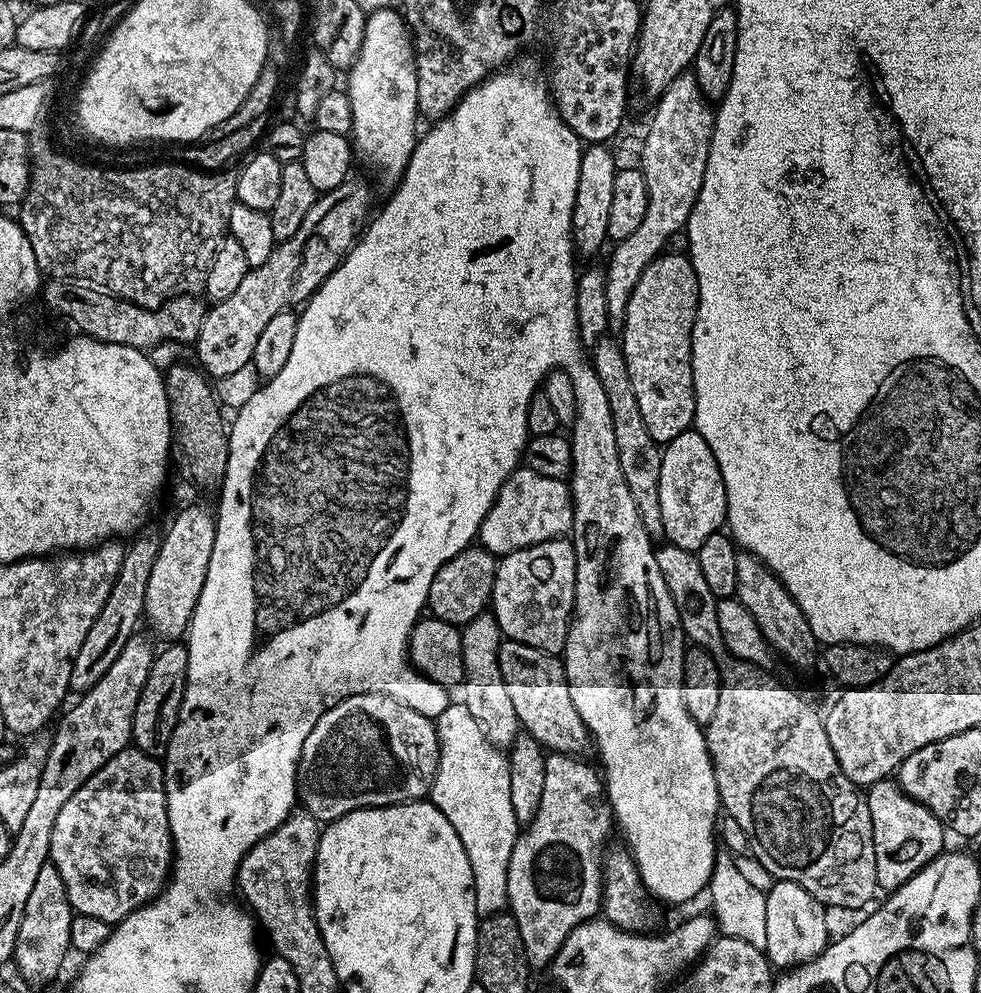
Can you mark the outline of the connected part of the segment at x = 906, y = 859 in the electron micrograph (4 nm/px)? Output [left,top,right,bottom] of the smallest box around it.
[866,779,946,889]

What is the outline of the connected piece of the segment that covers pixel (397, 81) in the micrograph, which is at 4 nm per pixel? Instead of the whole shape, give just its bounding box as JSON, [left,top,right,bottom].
[346,8,418,181]

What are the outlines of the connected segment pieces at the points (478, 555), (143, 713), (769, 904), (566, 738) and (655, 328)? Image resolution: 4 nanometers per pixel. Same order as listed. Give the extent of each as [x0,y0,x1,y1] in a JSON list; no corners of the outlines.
[[427,546,497,626],[132,642,188,757],[764,880,830,970],[498,639,590,753],[622,252,700,446]]

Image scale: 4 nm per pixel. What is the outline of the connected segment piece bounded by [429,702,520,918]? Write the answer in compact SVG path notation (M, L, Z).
M461 702L449 703L434 723L439 736L439 768L436 771L429 797L454 826L455 833L462 840L463 849L470 858L477 917L492 916L507 907L506 881L509 874L510 854L513 853L514 842L520 833L520 825L510 801L508 757L487 737L480 723Z

